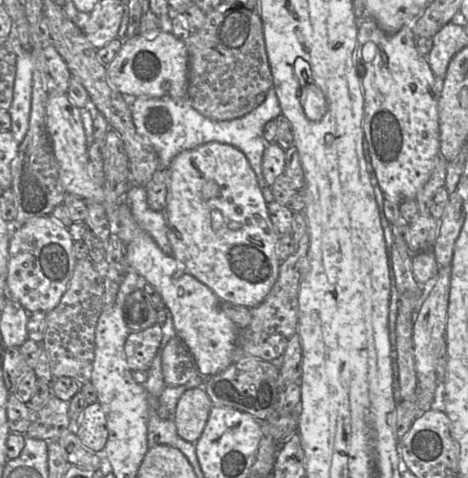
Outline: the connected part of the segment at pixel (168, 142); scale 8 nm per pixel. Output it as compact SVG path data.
M272 87L266 93L265 101L250 113L233 120L214 121L196 111L188 98L148 98L124 96L130 105L132 120L137 132L155 149L160 167L169 169L172 160L181 152L194 149L209 142L229 144L239 149L247 158L256 174L261 188L267 186L262 173L263 153L267 146L263 138L265 124L281 115L281 106L277 94Z

